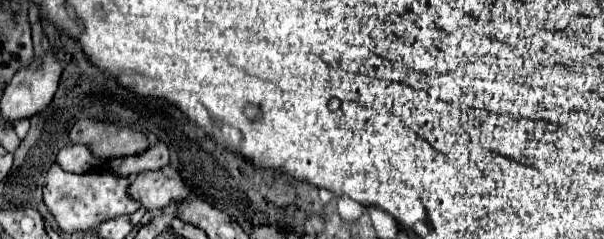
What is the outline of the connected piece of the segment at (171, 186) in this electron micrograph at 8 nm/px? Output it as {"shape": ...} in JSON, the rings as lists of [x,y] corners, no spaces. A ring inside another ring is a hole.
{"shape":[[[163,167],[149,173],[139,173],[128,186],[127,192],[141,203],[141,207],[153,211],[163,209],[171,203],[183,203],[189,189],[175,169]]]}

